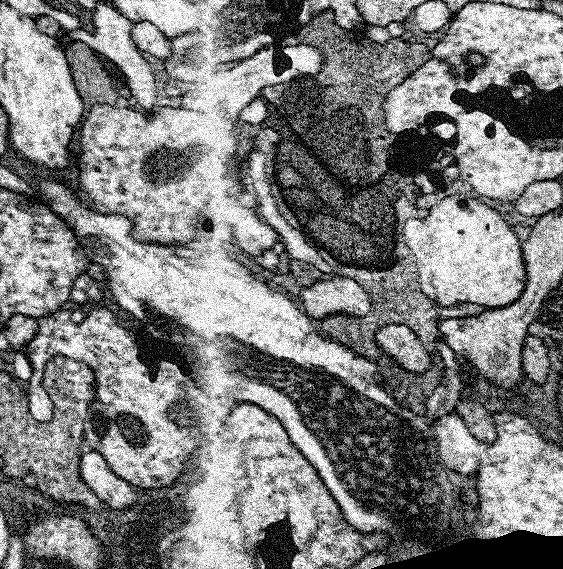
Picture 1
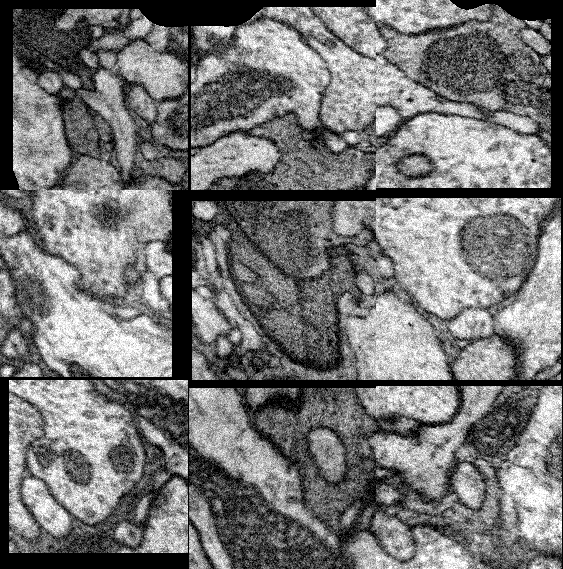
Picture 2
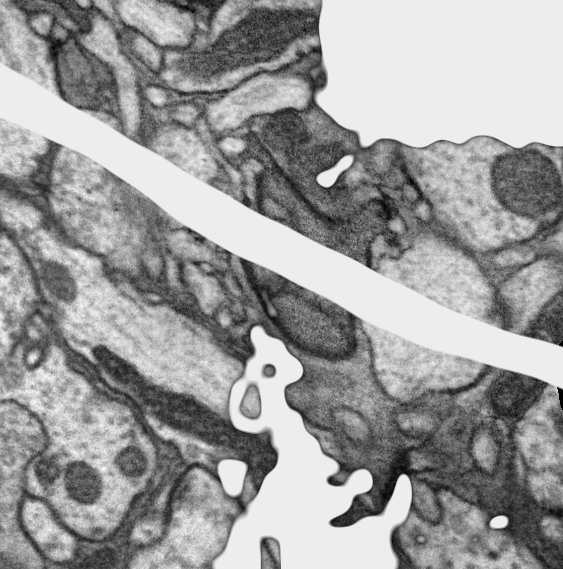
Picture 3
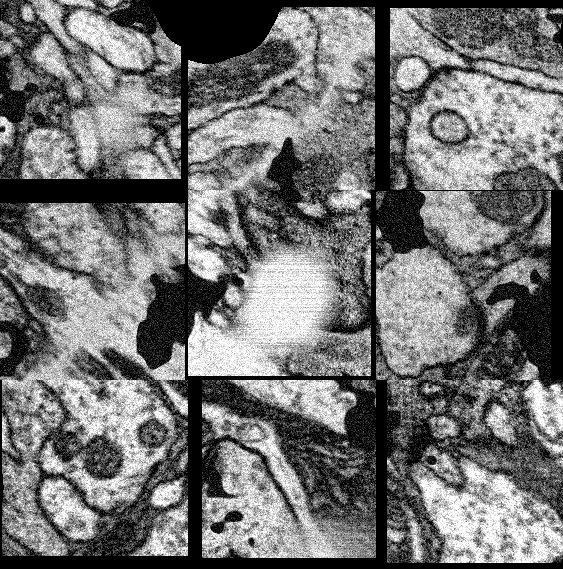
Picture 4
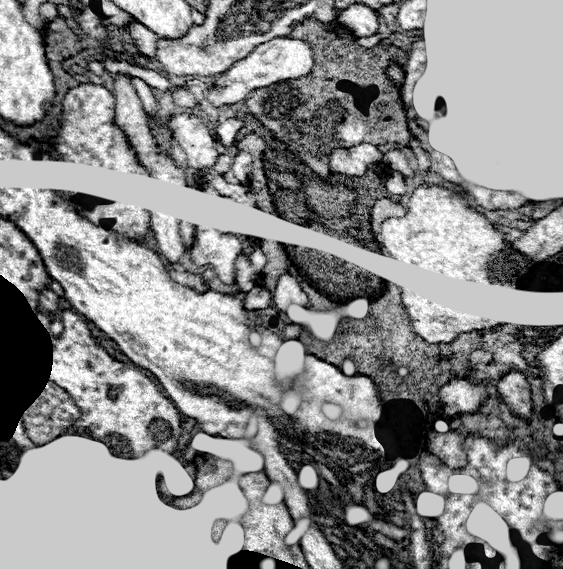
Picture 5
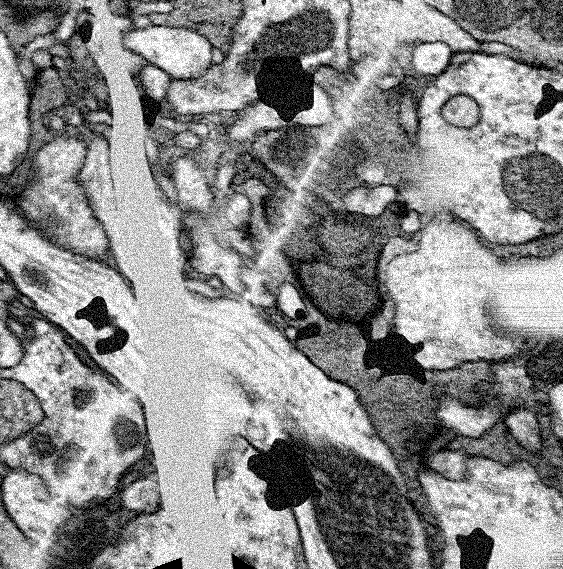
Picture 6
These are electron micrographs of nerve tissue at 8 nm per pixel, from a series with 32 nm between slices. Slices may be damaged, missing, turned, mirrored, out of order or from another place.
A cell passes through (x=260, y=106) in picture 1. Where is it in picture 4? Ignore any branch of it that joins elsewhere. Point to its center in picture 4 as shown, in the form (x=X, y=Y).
(x=200, y=183)

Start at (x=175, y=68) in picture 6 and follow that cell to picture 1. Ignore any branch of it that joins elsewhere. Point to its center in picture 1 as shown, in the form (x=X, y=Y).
(x=139, y=0)

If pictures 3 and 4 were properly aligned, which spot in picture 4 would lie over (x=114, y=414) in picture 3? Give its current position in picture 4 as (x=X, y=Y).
(x=133, y=388)

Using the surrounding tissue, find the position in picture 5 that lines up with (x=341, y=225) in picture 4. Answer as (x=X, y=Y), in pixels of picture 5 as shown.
(x=350, y=185)

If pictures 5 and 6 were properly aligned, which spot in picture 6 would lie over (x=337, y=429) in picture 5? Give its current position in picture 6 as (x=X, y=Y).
(x=329, y=433)

